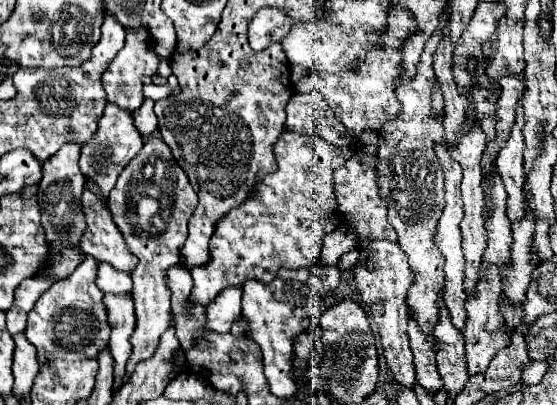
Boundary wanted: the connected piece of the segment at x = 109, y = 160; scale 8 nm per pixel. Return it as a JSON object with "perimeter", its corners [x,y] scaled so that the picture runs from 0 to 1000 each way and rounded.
{"perimeter":[[[194,257],[187,272],[187,286],[180,291],[176,331],[169,331],[169,341],[162,341],[162,351],[154,351],[154,360],[147,360],[144,425],[154,435],[154,444],[165,444],[180,464],[187,489],[194,489],[194,474],[205,464],[208,440],[230,410],[233,390],[241,390],[248,380],[248,370],[255,360],[259,360],[255,336],[244,321],[244,311],[237,306],[237,277],[219,272],[208,257]]]}

